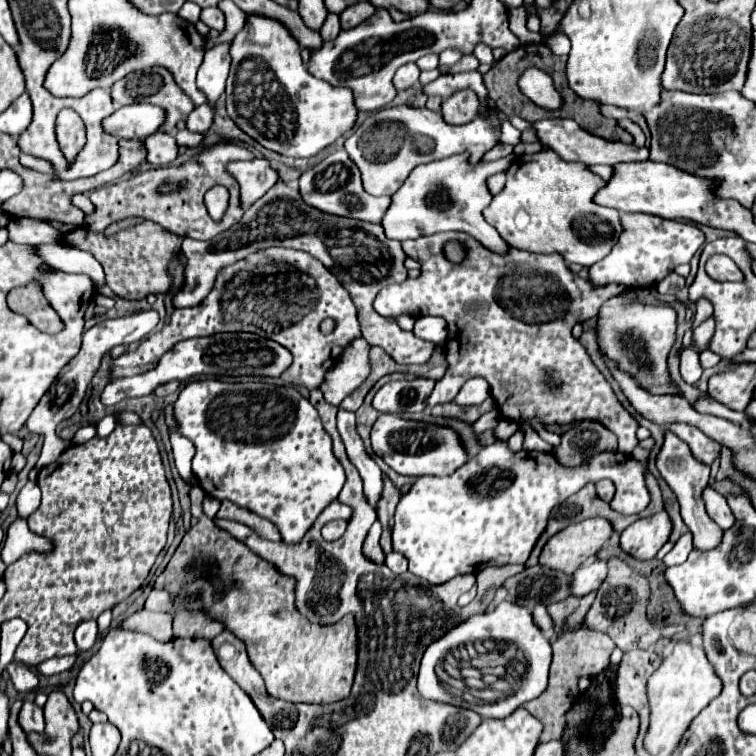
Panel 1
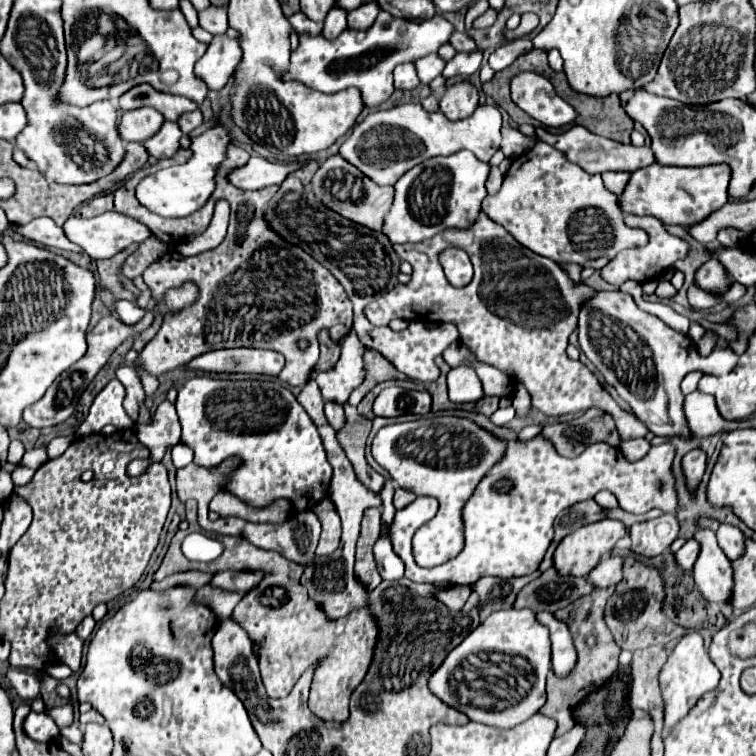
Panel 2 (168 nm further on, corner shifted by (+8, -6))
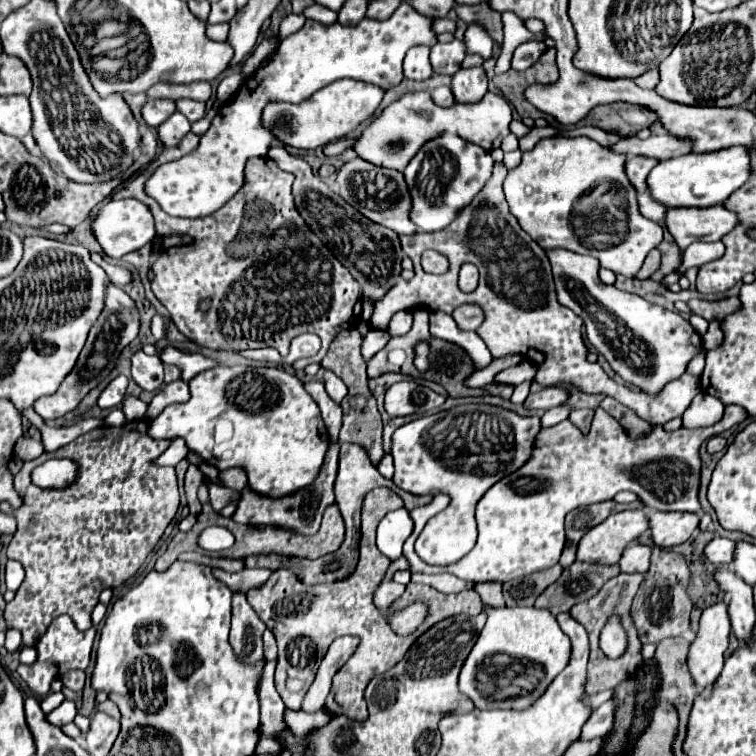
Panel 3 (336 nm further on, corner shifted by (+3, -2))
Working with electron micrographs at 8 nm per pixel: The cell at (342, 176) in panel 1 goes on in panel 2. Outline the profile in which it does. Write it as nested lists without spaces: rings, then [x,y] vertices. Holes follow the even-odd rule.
[[[340,155],[326,159],[326,163],[316,171],[312,179],[312,189],[314,189],[316,199],[320,199],[326,207],[336,209],[340,215],[374,231],[382,229],[384,215],[390,211],[392,201],[394,201],[394,187],[376,185],[372,179],[368,179],[362,171],[358,171]]]

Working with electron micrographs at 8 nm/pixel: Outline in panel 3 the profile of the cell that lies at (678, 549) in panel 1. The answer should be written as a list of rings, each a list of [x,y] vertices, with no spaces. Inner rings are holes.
[[[715,537],[715,539],[711,539],[707,545],[705,545],[705,549],[703,549],[703,553],[705,553],[705,557],[711,561],[711,563],[731,563],[731,559],[733,559],[733,549],[735,549],[735,543],[731,541],[731,539],[725,539],[725,537]]]

